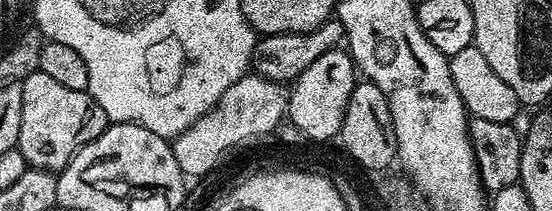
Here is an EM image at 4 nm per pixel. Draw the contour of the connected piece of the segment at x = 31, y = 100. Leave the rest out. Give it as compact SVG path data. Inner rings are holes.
M36 71L19 83L22 90L22 130L18 130L18 147L30 168L44 168L56 174L72 161L110 121L108 115L88 92L69 90L42 71Z

